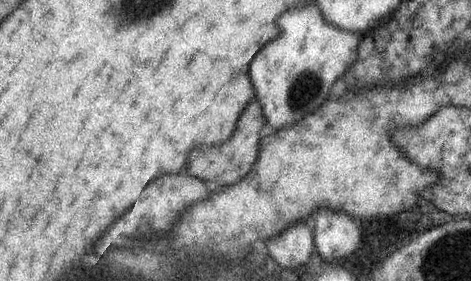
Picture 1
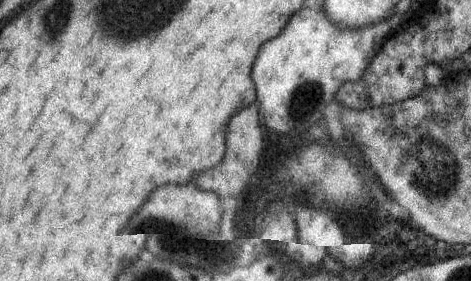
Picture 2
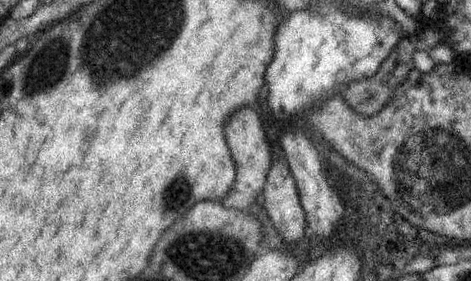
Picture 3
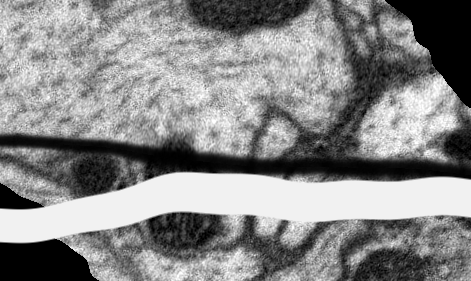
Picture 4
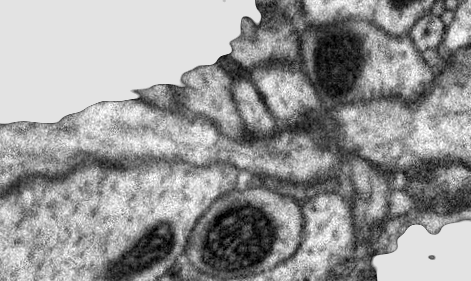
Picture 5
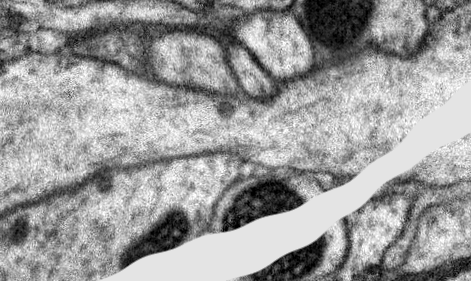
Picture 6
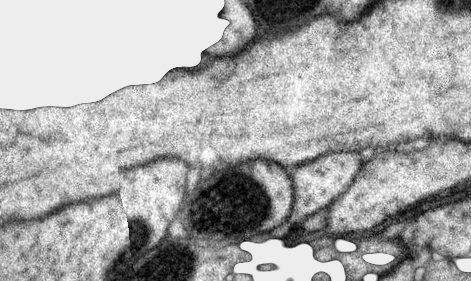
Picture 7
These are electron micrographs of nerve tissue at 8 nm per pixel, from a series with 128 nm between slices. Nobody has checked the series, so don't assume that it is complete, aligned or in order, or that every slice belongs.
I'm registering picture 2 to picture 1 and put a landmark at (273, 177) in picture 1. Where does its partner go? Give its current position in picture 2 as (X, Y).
(267, 194)

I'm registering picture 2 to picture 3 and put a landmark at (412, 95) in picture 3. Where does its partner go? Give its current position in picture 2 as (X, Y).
(405, 90)

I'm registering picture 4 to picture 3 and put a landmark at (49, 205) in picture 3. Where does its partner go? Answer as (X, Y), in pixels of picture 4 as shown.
(87, 63)

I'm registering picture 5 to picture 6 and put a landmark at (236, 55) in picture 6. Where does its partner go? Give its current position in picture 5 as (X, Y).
(229, 73)

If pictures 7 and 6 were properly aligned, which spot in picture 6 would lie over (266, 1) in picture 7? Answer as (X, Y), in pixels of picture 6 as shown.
(316, 5)

